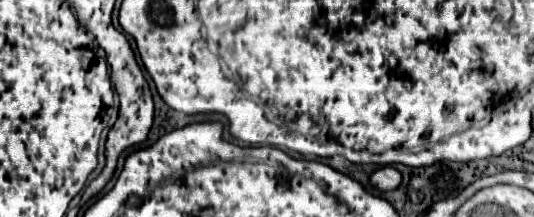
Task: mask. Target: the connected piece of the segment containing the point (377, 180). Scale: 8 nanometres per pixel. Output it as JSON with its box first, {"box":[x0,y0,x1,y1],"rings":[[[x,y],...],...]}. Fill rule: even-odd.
{"box":[370,166,400,192],"rings":[[[384,166],[384,168],[378,168],[376,172],[372,172],[370,176],[370,184],[378,190],[378,192],[388,192],[388,190],[396,190],[400,186],[400,172],[392,166]]]}

